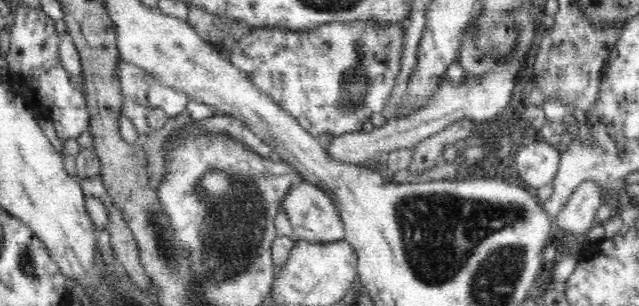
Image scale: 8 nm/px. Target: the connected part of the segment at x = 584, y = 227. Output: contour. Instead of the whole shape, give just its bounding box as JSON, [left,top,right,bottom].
[554,181,603,236]

